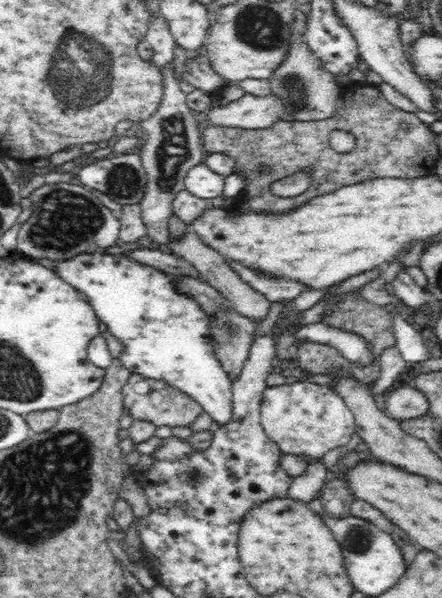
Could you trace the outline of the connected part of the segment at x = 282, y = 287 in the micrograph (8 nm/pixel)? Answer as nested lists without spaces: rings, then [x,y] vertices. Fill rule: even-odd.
[[[227,258],[230,269],[238,275],[240,279],[247,282],[254,290],[262,293],[270,302],[291,302],[304,292],[310,292],[313,288],[304,285],[300,281],[292,279],[280,279],[252,271],[246,265]]]

